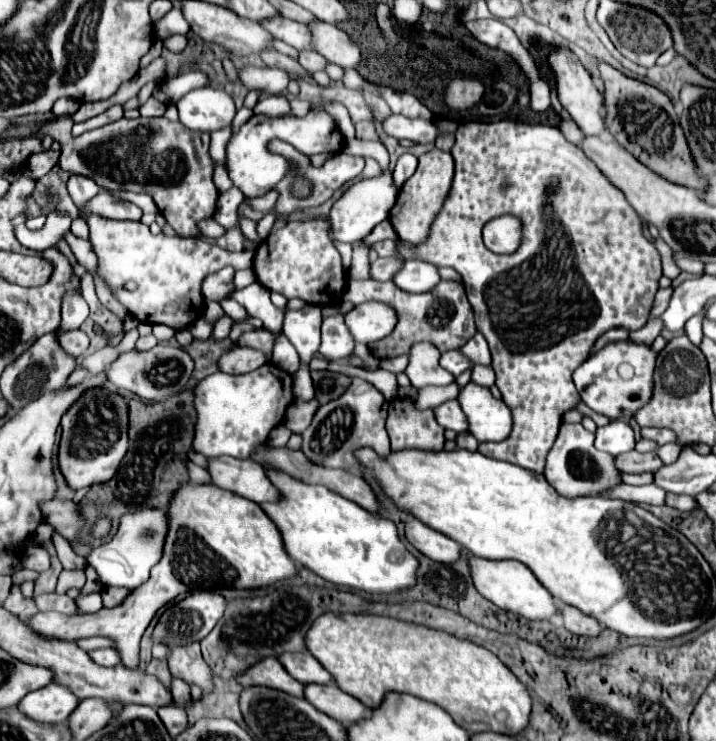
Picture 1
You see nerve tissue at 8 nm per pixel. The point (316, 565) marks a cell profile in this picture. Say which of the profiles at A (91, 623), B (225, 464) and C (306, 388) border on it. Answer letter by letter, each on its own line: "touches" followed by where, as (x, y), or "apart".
A: touches (279, 534)
B: touches (274, 487)
C: apart

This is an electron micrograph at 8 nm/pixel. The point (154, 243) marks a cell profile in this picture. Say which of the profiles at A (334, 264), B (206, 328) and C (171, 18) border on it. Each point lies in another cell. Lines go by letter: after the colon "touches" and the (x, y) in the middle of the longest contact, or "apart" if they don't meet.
A: touches (252, 259)
B: touches (195, 321)
C: apart

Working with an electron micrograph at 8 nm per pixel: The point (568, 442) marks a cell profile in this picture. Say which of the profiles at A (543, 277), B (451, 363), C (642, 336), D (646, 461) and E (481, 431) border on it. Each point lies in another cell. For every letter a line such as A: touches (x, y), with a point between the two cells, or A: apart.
A: touches (551, 447)
B: apart
C: apart
D: touches (616, 465)
E: apart

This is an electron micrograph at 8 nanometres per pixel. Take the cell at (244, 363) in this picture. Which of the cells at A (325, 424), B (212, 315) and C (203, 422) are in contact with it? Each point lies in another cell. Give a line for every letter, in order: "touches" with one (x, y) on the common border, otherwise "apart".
A: apart
B: apart
C: touches (243, 373)

